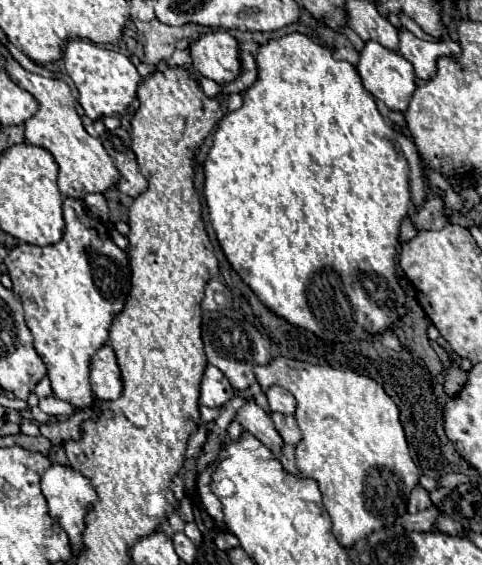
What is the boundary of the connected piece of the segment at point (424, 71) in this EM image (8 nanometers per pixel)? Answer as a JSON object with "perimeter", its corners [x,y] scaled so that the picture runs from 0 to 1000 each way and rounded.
{"perimeter":[[[828,50],[824,92],[857,113],[865,138],[873,145],[886,145],[907,124],[902,106],[911,99],[932,99],[932,96],[952,99],[952,78],[948,74],[886,74],[886,71],[869,71],[857,57],[849,57],[840,50]]]}

